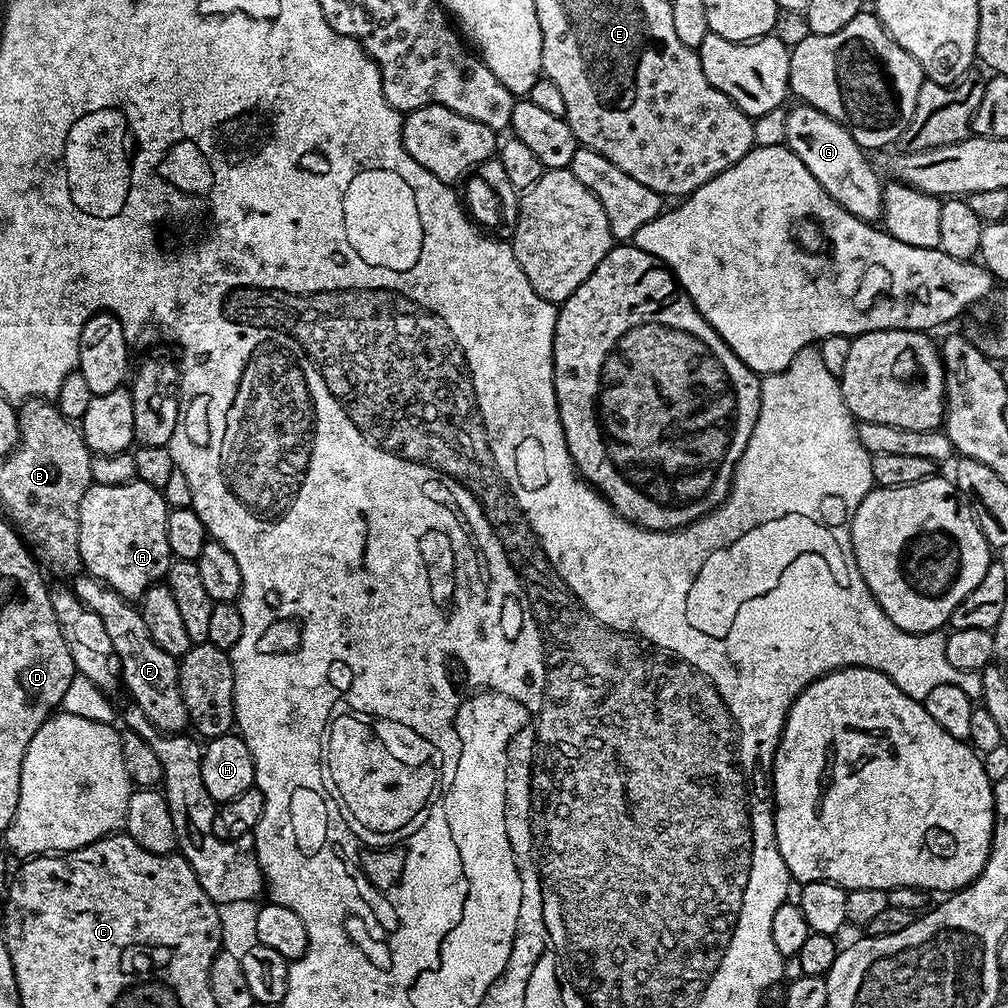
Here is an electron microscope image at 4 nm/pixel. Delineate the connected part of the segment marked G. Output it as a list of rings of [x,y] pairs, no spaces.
[[[803,102],[789,107],[786,118],[786,147],[814,174],[814,178],[850,214],[876,222],[884,211],[884,184],[867,160],[865,149],[834,118]]]

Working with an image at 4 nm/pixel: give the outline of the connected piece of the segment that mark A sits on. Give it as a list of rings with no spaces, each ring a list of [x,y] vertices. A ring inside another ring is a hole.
[[[135,479],[129,484],[118,486],[93,483],[92,487],[86,490],[86,498],[82,498],[80,507],[78,546],[83,571],[108,588],[113,588],[124,599],[139,601],[146,589],[161,583],[167,577],[168,568],[172,565],[174,557],[170,550],[170,542],[166,539],[169,511],[163,491],[141,480]]]

